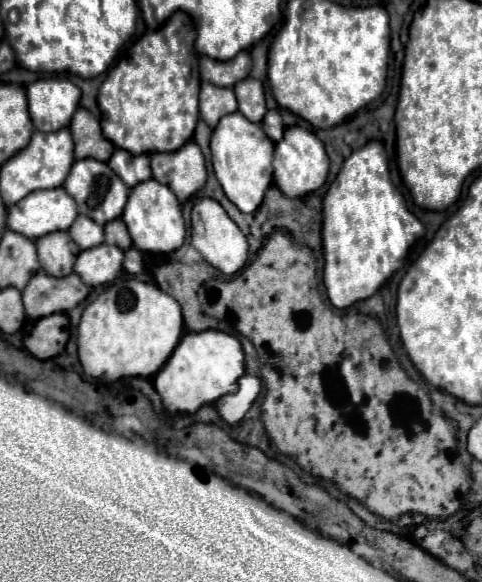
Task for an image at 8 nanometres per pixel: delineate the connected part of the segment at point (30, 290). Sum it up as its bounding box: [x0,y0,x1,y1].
[23,272,89,318]

